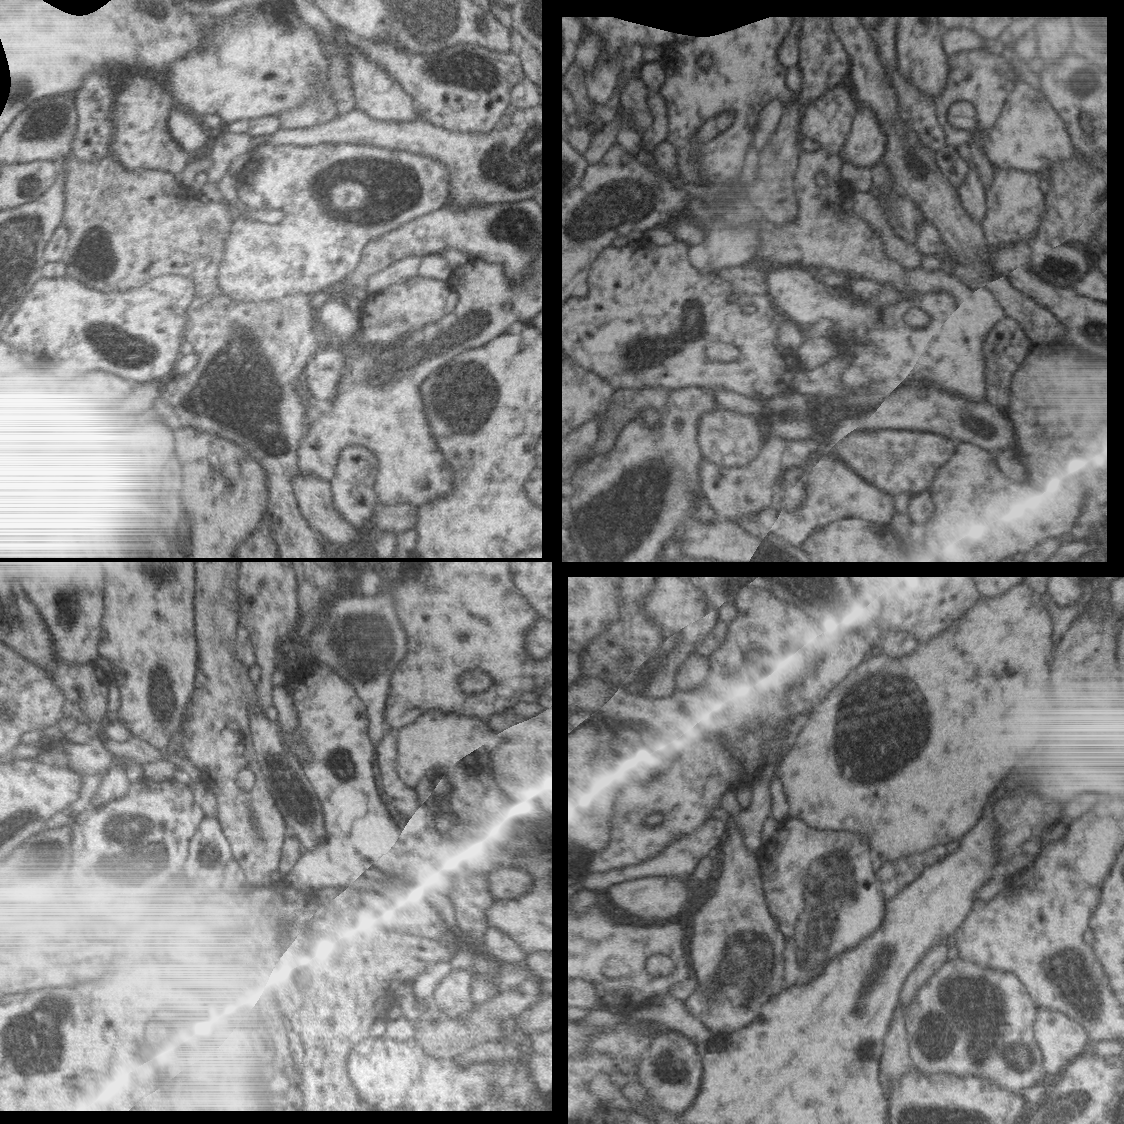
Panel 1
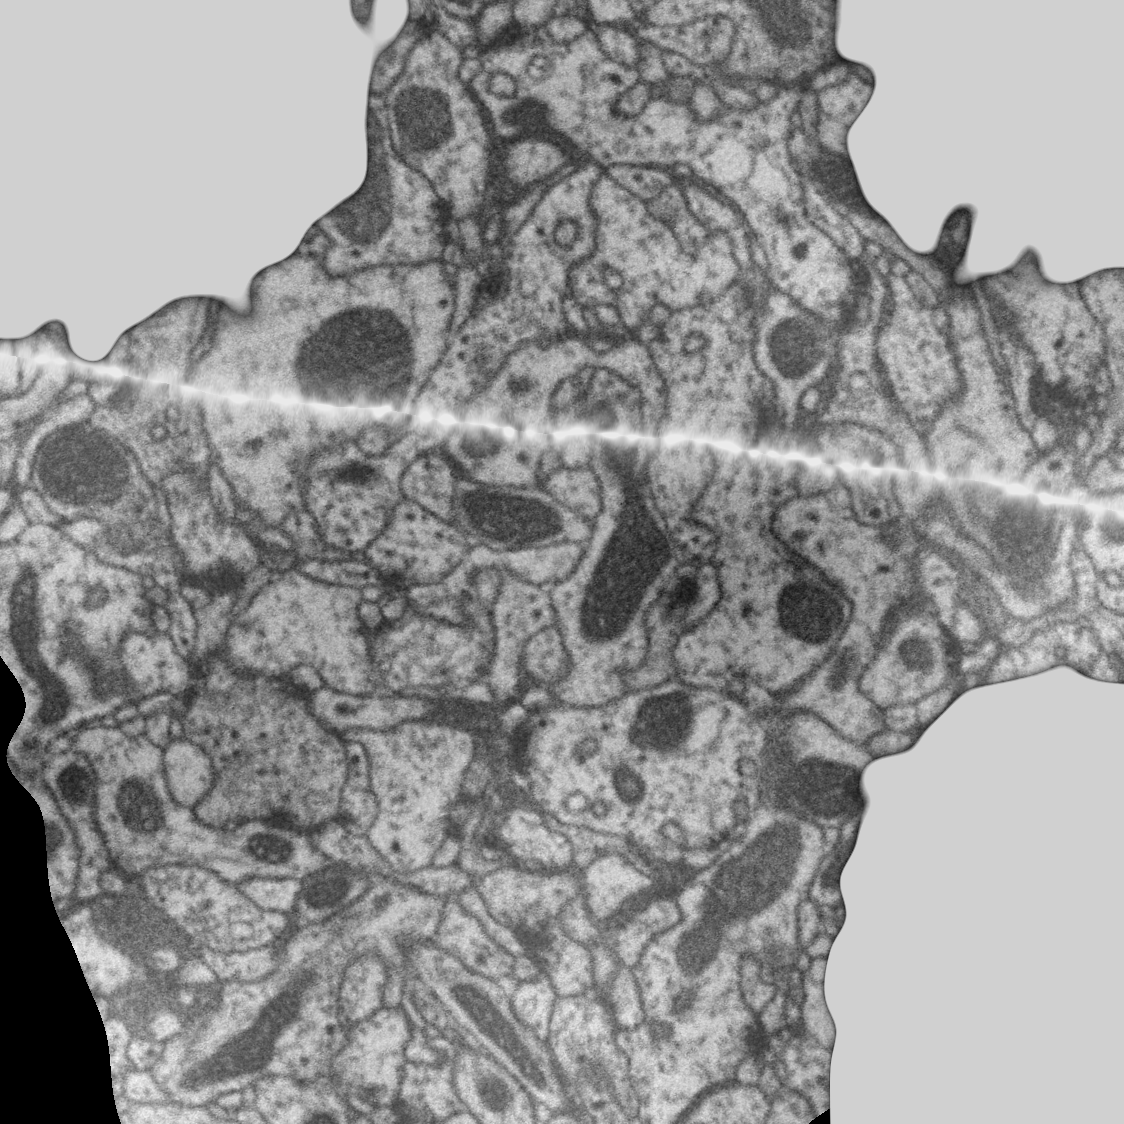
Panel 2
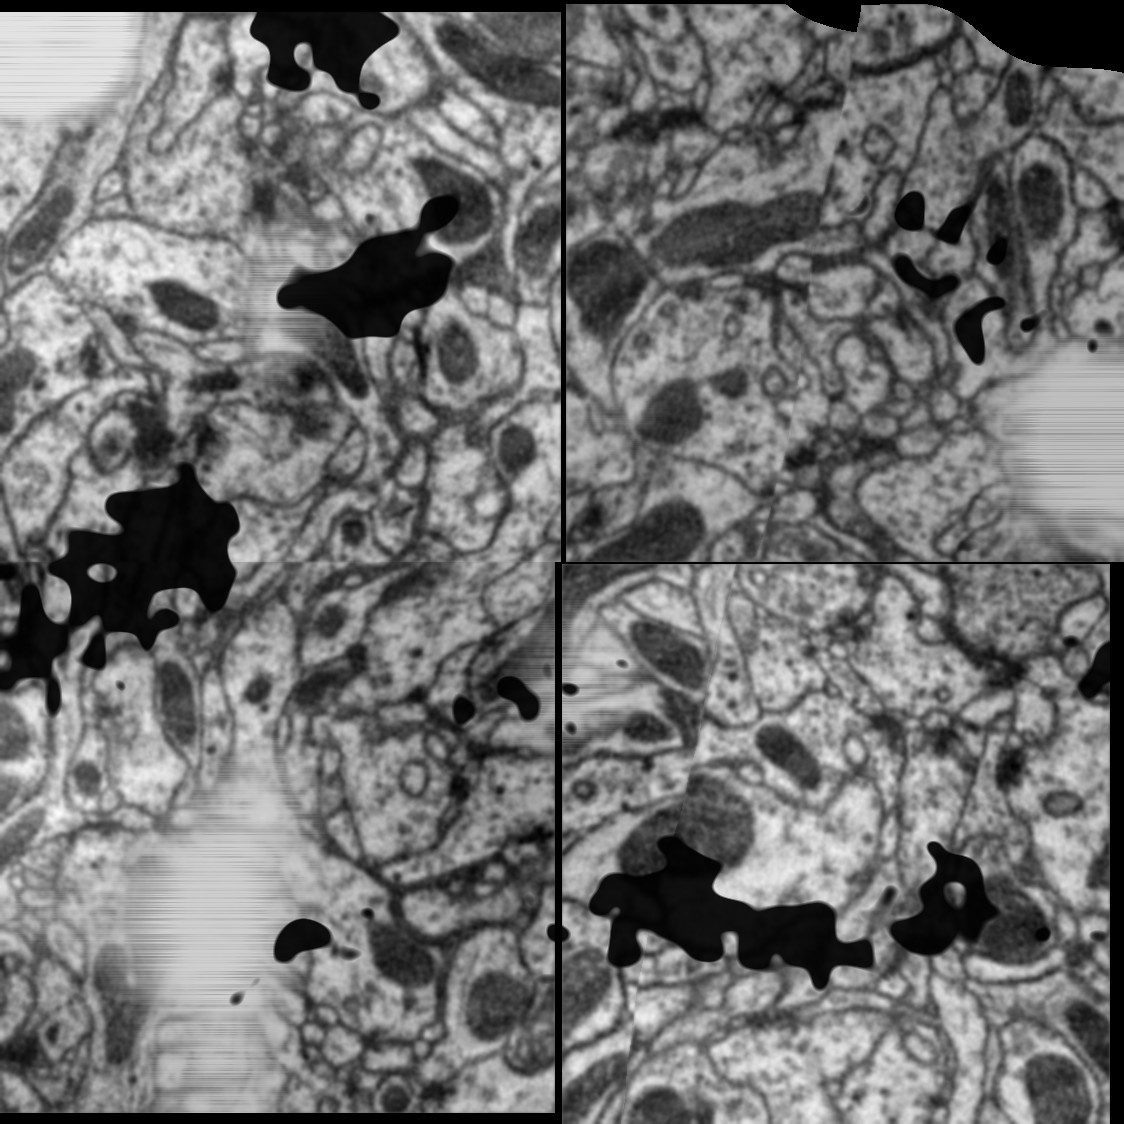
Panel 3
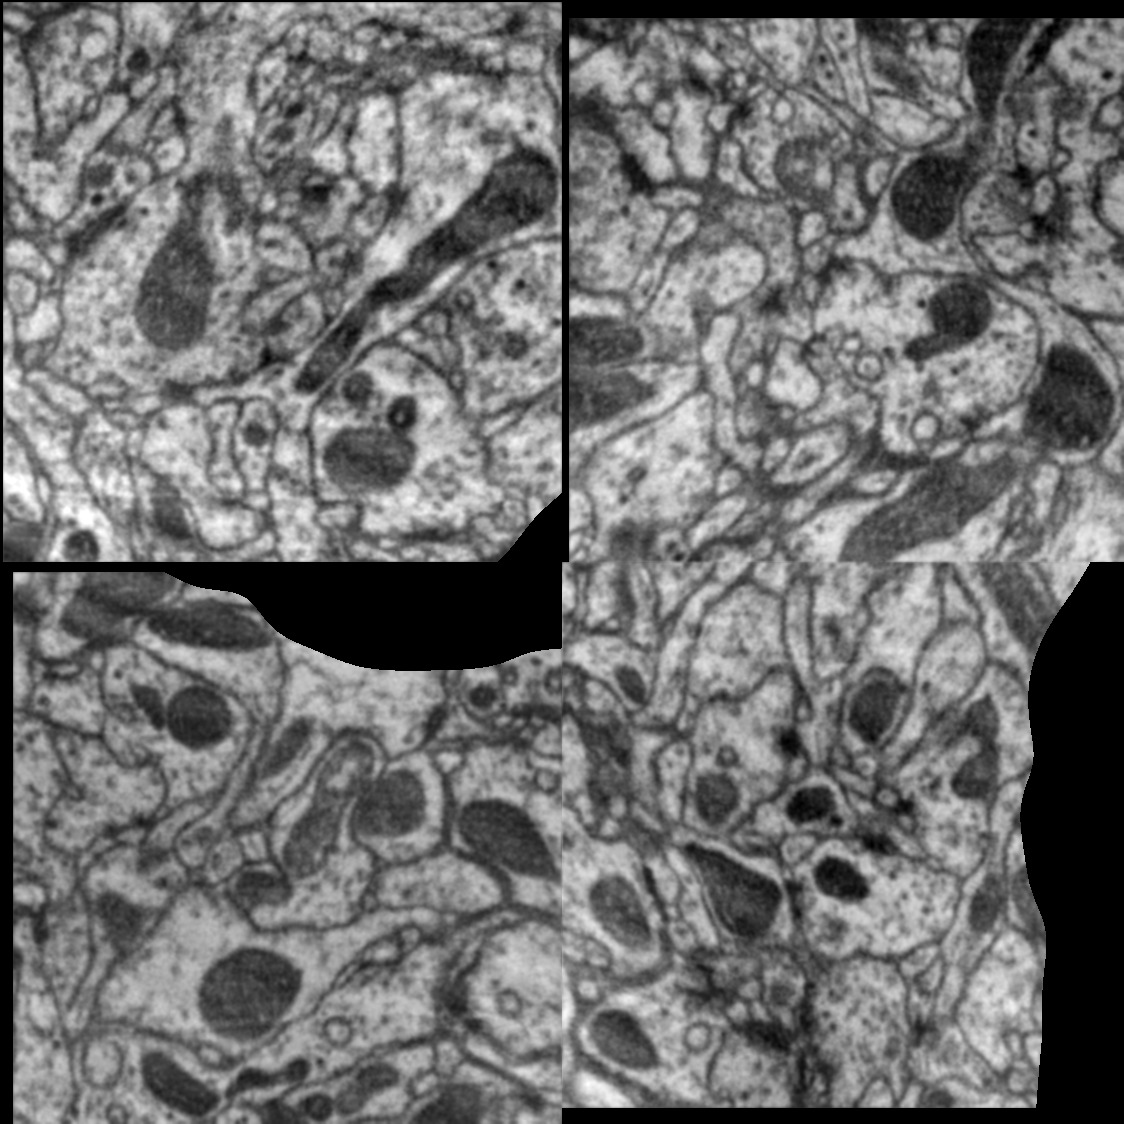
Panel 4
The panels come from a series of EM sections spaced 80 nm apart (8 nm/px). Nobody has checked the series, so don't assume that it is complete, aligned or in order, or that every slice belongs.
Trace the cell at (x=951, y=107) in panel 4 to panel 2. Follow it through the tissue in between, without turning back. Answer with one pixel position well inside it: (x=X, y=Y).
(x=505, y=518)

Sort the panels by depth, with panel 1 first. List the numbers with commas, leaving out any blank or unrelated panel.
1, 2, 3, 4

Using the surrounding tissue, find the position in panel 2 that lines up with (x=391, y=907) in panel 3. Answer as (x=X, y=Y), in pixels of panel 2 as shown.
(x=563, y=152)

